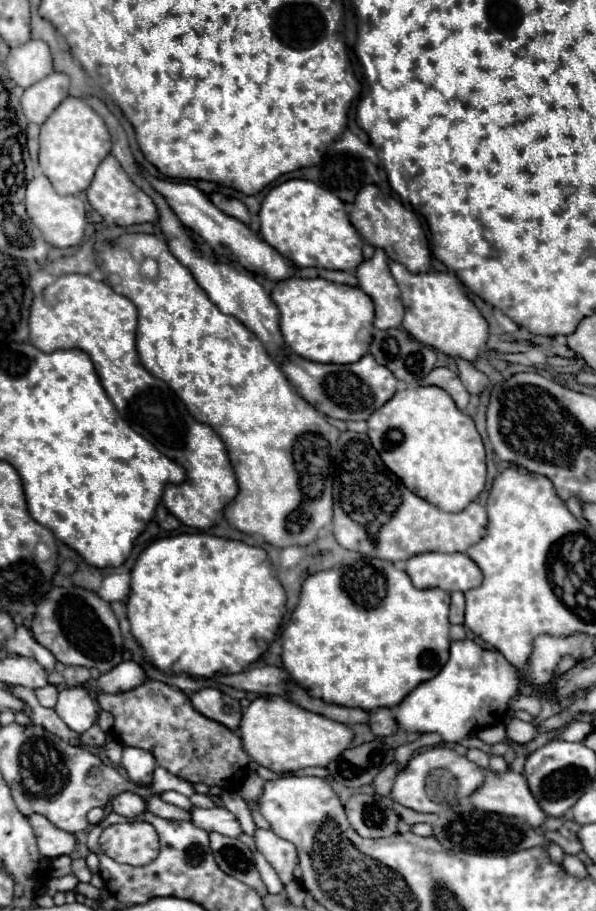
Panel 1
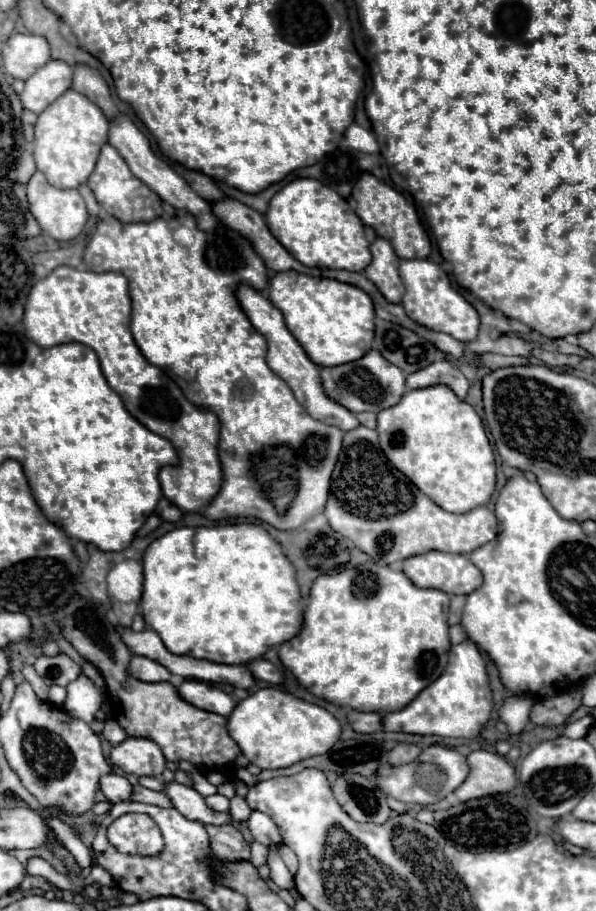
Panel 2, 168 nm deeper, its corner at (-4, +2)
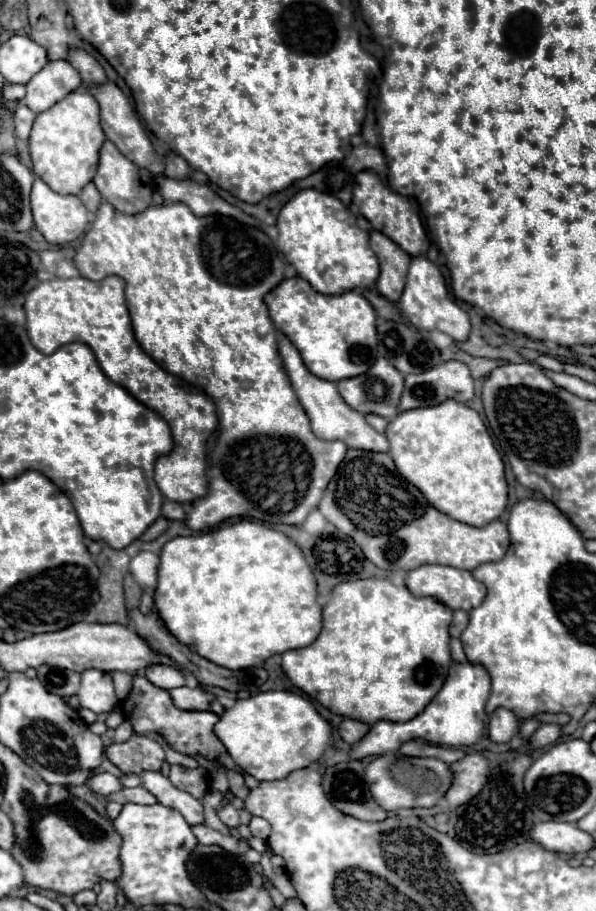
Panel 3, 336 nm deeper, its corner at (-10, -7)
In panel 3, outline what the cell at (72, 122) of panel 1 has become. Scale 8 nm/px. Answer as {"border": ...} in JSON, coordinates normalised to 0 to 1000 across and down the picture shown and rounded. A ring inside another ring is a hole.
{"border":[[[121,100],[81,122],[67,124],[50,146],[54,188],[94,212],[131,214],[161,192],[161,175],[178,148],[168,139],[168,117],[161,109],[141,100]]]}

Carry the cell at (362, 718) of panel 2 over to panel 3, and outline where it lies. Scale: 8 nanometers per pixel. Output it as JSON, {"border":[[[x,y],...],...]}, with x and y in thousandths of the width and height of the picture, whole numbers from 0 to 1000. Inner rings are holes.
{"border":[[[577,789],[577,791],[570,794],[567,802],[570,802],[574,811],[591,818],[591,816],[601,816],[611,807],[617,807],[621,796],[617,796],[617,794],[604,794],[604,791],[597,791],[597,789]]]}

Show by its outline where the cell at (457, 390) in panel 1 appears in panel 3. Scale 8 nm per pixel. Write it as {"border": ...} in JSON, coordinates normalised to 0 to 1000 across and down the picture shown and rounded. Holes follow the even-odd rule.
{"border":[[[748,396],[705,412],[685,412],[681,425],[671,438],[671,449],[698,449],[715,445],[735,445],[748,438],[782,442],[795,436],[795,416],[772,396]]]}

